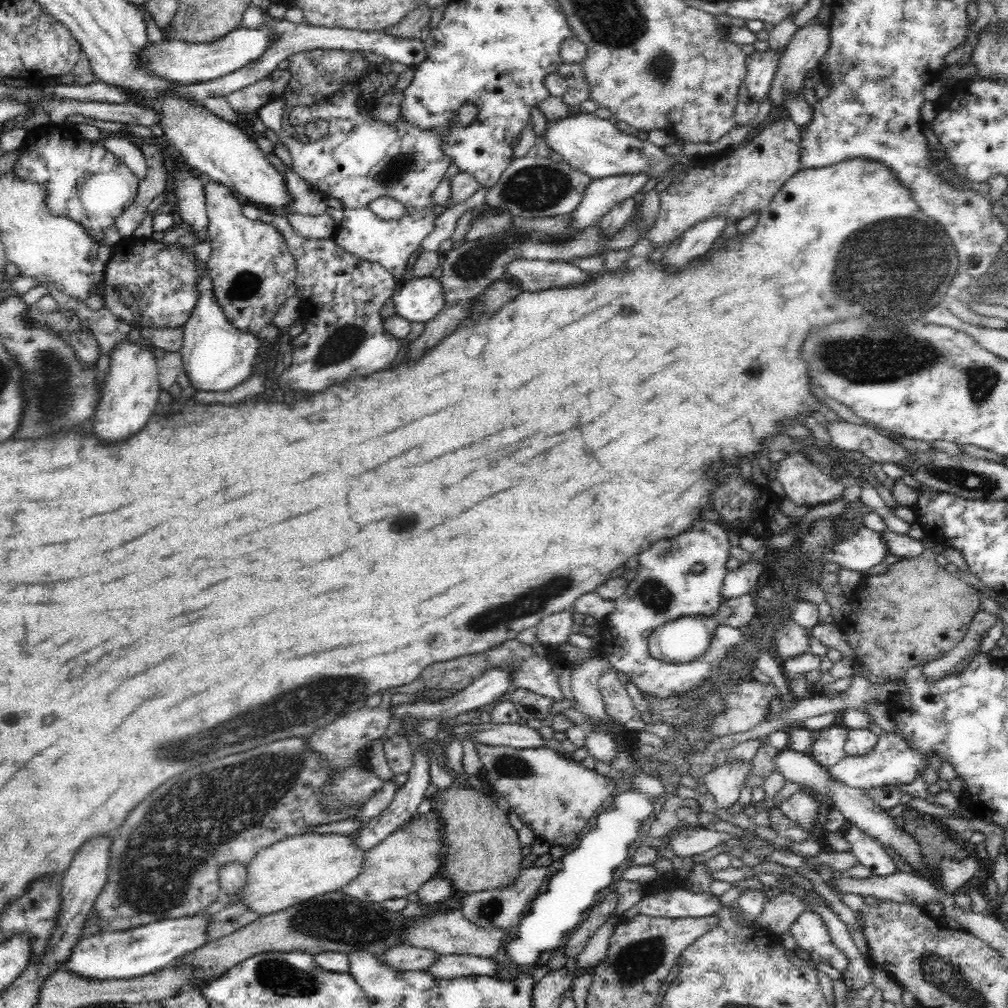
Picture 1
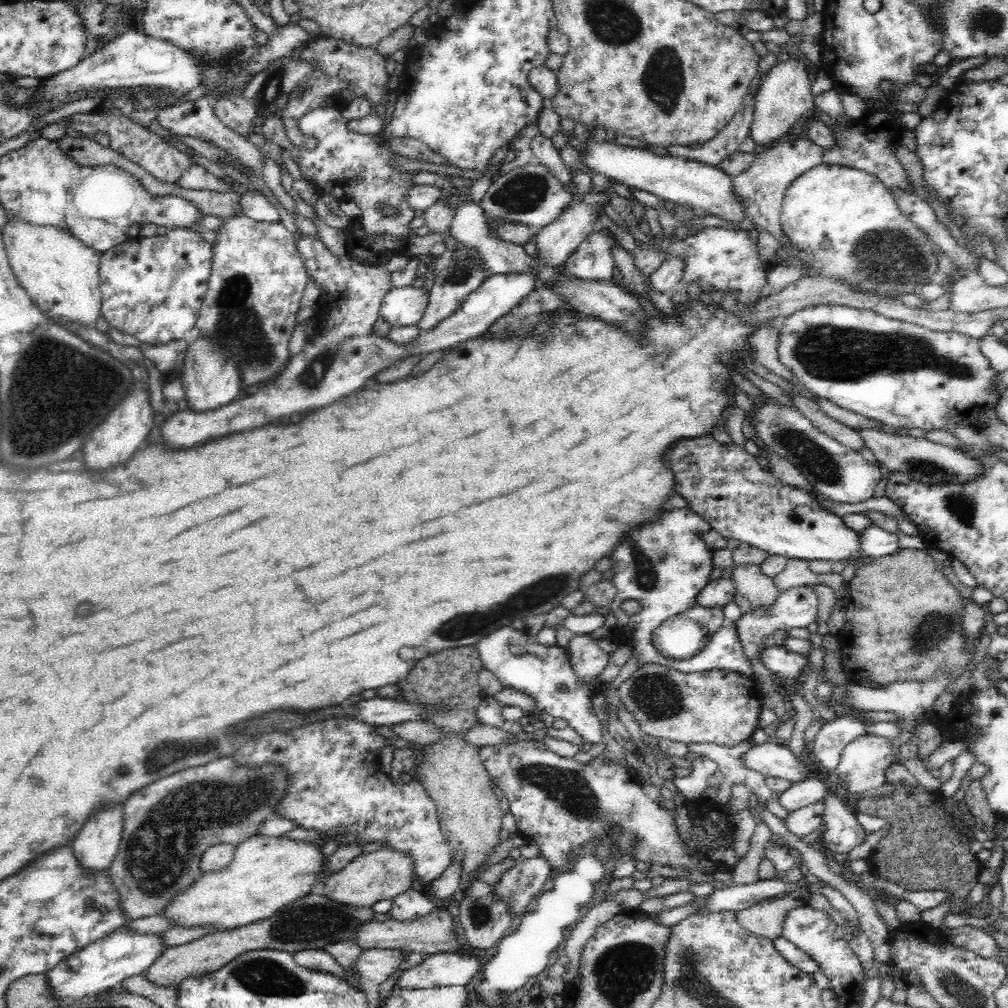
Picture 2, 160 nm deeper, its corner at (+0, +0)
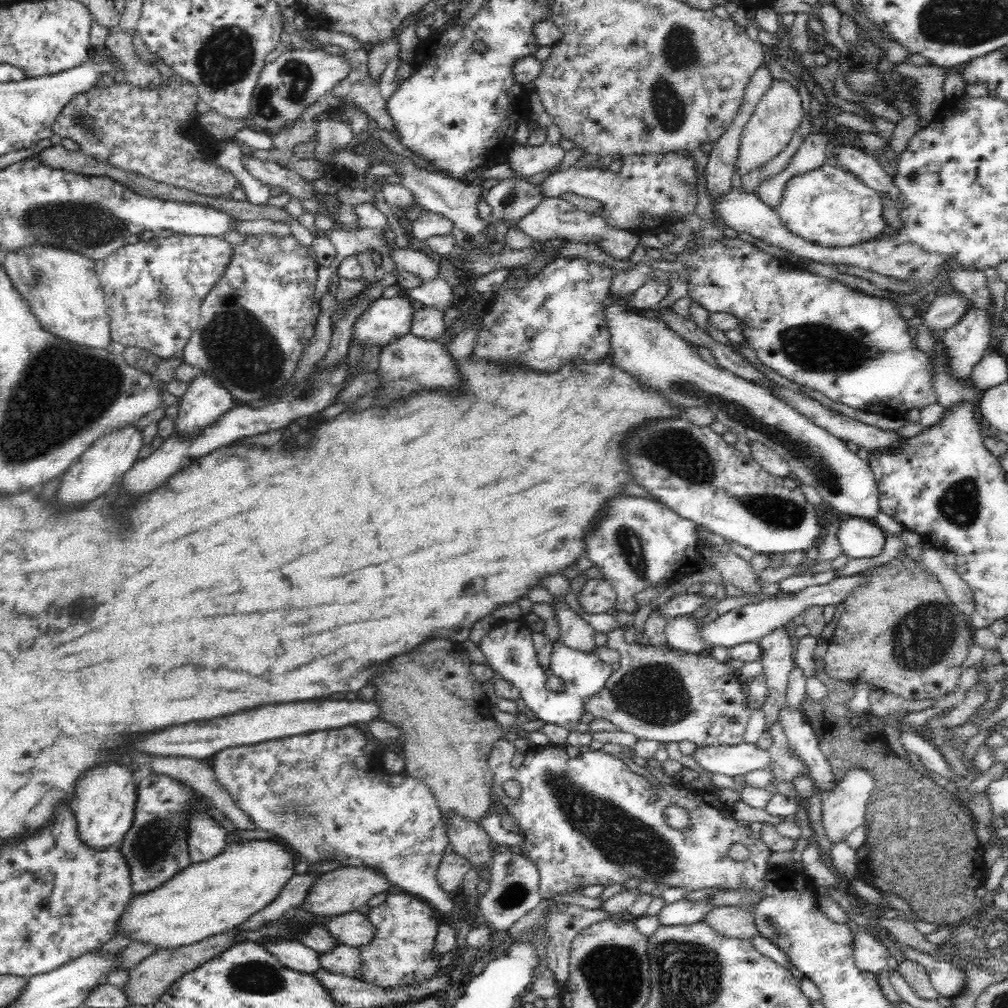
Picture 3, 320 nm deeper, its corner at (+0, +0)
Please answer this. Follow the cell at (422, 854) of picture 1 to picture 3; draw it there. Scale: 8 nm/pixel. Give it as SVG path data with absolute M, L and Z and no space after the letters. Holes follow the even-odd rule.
M340 867L333 872L326 872L317 876L317 880L309 888L301 910L310 912L316 917L339 916L348 912L358 911L366 905L376 894L387 892L390 888L384 876L370 868Z

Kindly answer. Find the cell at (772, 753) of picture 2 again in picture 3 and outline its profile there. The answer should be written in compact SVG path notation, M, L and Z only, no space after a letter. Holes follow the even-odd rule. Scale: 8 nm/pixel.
M745 741L734 746L727 744L696 746L696 750L690 755L698 766L712 775L724 774L724 776L733 777L738 774L746 774L756 768L770 769L768 751Z

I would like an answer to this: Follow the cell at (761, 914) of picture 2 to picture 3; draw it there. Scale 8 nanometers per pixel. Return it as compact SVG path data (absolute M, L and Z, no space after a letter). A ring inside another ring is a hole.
M738 906L713 908L699 923L706 923L710 930L725 938L750 940L757 935L753 915Z

